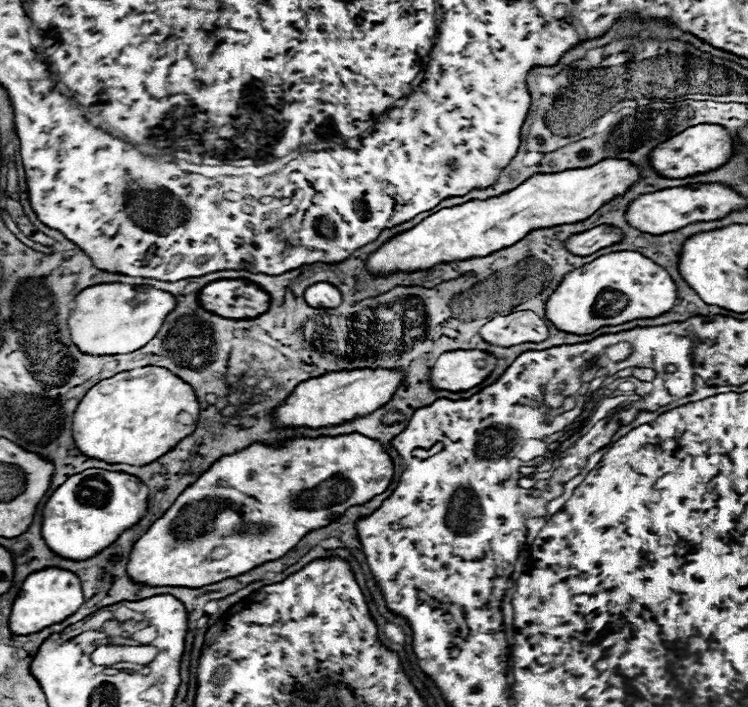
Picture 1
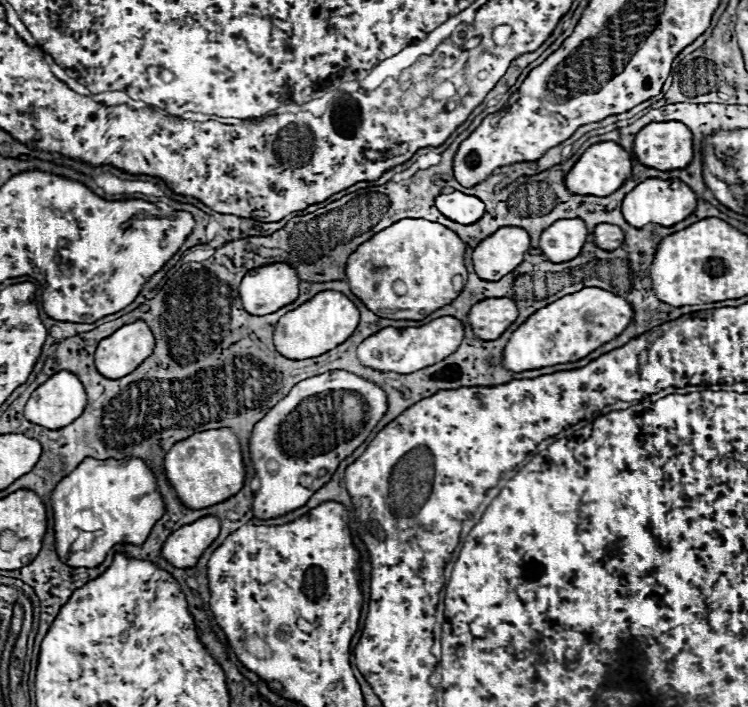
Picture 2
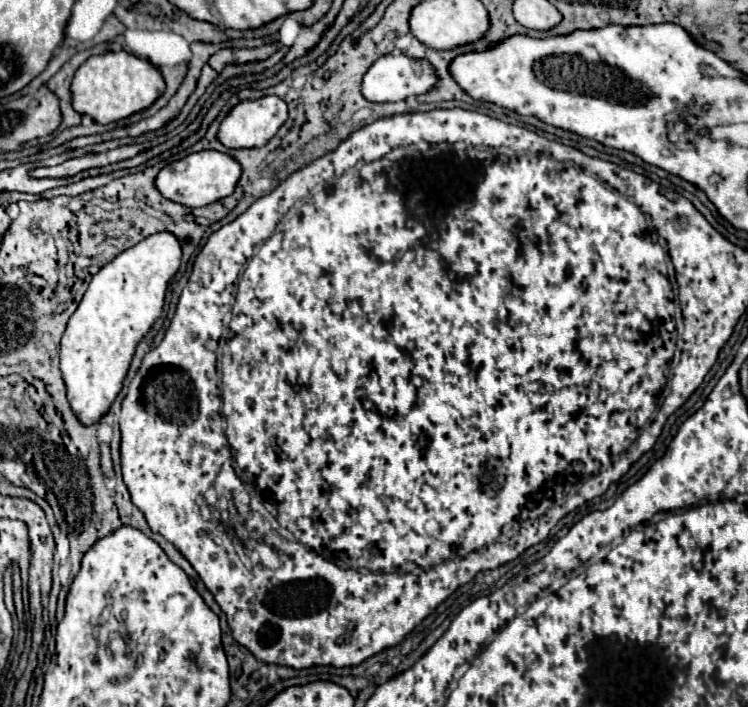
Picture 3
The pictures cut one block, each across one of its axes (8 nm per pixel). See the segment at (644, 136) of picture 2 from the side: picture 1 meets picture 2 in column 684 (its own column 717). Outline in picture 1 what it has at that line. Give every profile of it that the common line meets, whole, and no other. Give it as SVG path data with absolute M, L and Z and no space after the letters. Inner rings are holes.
M698 124L694 128L686 128L686 132L680 132L678 136L672 136L670 140L658 144L650 152L650 166L656 170L656 174L664 178L686 178L702 172L710 172L722 164L732 154L732 138L730 134L716 126L716 124Z

